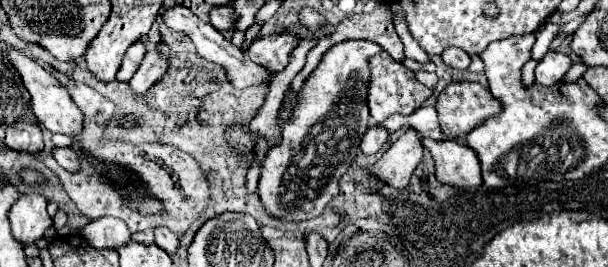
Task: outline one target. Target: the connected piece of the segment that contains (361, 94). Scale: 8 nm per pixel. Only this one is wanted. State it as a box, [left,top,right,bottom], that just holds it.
[258,41,382,221]

